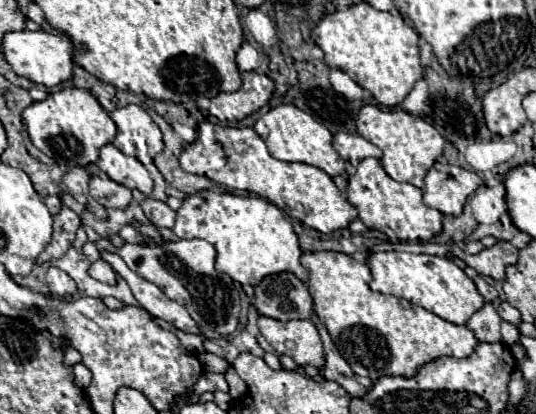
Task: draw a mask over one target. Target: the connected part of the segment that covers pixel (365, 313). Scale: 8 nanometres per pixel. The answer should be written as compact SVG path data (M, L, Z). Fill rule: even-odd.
M304 252L300 262L310 272L308 290L314 298L314 312L318 314L320 322L328 328L342 358L350 364L350 368L358 376L368 376L370 380L376 380L382 376L410 378L412 374L416 374L416 370L424 362L430 362L440 356L466 358L478 346L478 338L474 336L474 332L470 328L452 324L452 322L428 312L428 310L424 310L422 306L410 304L408 300L402 300L396 296L386 296L380 292L372 292L368 286L372 282L370 268L364 262L358 262L344 252Z

